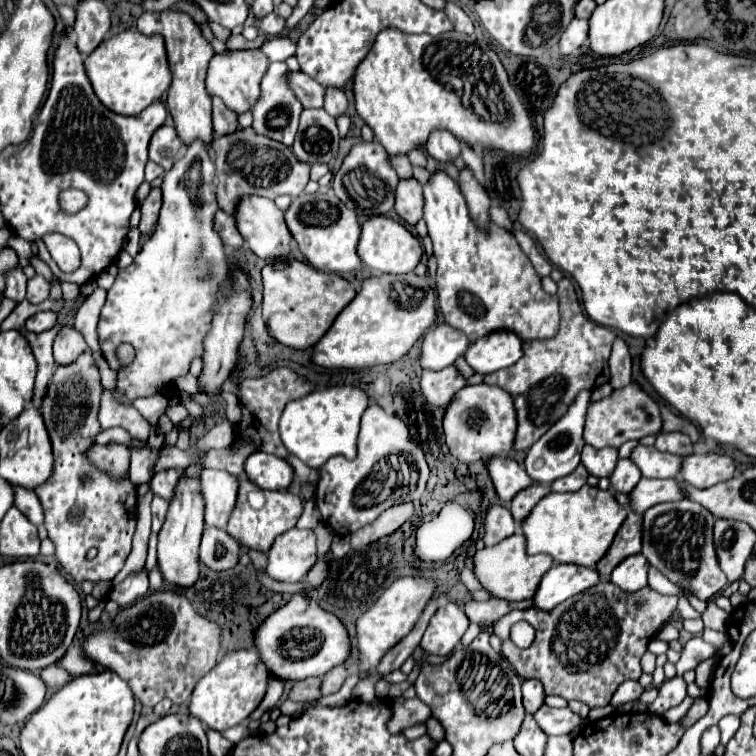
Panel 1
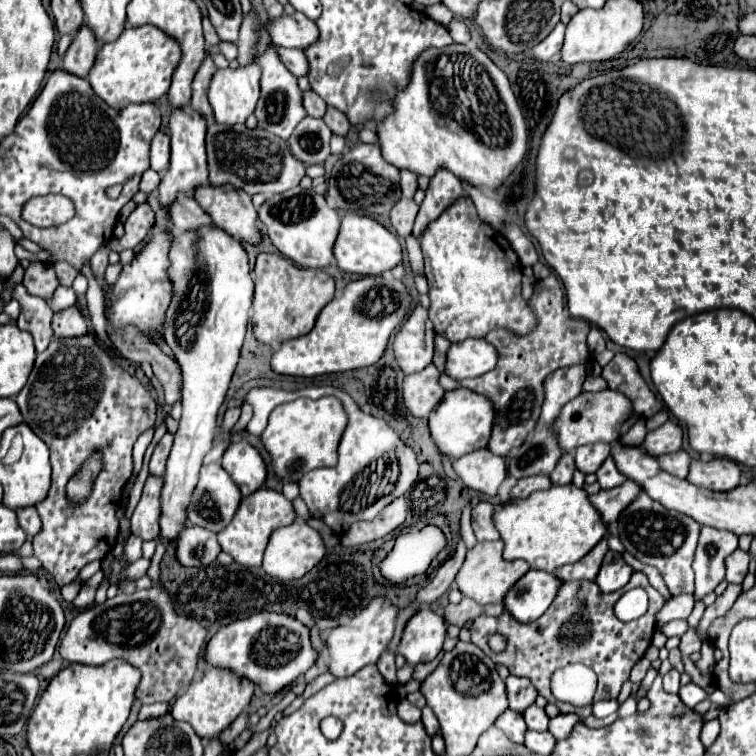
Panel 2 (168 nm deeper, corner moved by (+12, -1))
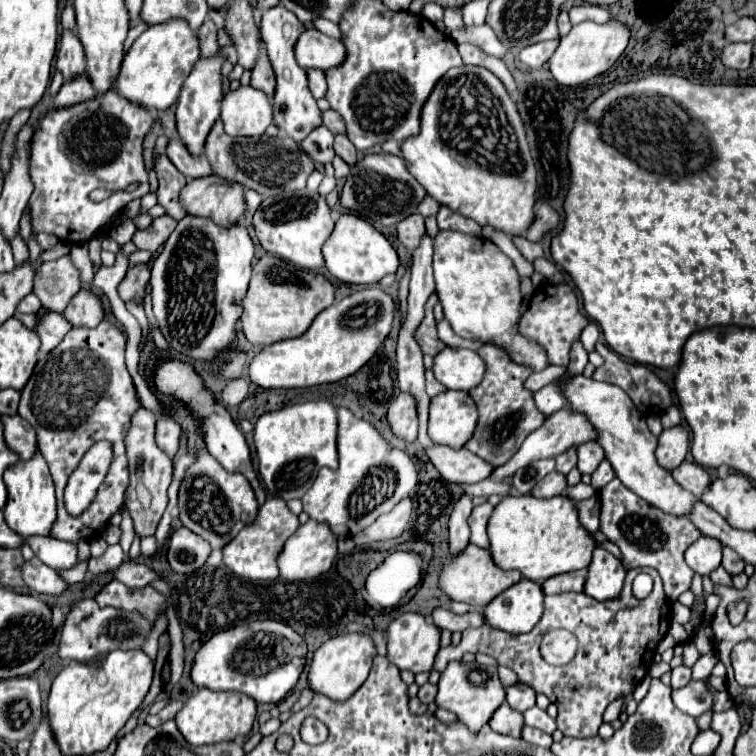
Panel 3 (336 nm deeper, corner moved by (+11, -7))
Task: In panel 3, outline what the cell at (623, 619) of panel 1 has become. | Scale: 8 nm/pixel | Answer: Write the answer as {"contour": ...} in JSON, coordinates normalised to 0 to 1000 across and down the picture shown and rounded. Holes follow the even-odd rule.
{"contour":[[[837,751],[829,757],[827,780],[816,794],[792,796],[774,783],[745,783],[721,788],[721,815],[716,817],[716,825],[705,831],[705,836],[676,841],[644,825],[636,831],[620,831],[612,836],[612,844],[604,854],[591,854],[578,862],[573,886],[586,889],[597,873],[610,870],[615,862],[642,862],[652,868],[660,881],[676,884],[687,894],[687,902],[700,905],[708,915],[721,918],[731,931],[737,931],[737,963],[747,974],[779,976],[790,971],[798,955],[800,937],[816,921],[832,921],[853,897],[864,876],[869,852],[885,833],[885,817],[888,799],[877,783],[872,757],[864,751]],[[848,757],[858,759],[866,772],[864,783],[851,794],[840,791],[835,783],[837,765]],[[731,831],[758,833],[766,849],[761,870],[747,881],[729,881],[713,865],[713,847],[718,836]]]}

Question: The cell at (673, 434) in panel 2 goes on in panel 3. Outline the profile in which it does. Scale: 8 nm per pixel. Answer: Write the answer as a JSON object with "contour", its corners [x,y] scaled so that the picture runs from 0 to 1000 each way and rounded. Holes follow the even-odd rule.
{"contour":[[[890,563],[874,571],[866,603],[880,622],[890,622],[906,608],[909,595],[911,595],[911,571],[903,563]]]}

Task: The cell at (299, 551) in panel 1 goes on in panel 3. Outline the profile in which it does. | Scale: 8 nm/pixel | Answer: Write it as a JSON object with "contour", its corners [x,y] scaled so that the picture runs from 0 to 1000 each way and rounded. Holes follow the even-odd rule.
{"contour":[[[409,688],[406,693],[396,696],[388,709],[380,712],[374,728],[366,735],[366,749],[369,749],[369,762],[390,770],[390,767],[406,767],[406,765],[419,765],[422,759],[433,757],[446,735],[446,712],[435,704],[433,693]]]}

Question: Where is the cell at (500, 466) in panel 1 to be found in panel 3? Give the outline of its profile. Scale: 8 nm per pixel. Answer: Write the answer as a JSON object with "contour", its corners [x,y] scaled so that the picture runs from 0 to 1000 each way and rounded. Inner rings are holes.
{"contour":[[[573,590],[562,595],[570,606],[573,616],[581,622],[581,627],[594,638],[615,638],[615,640],[631,640],[649,630],[655,622],[647,611],[636,608],[634,603],[626,603],[620,595],[597,595],[594,590]]]}

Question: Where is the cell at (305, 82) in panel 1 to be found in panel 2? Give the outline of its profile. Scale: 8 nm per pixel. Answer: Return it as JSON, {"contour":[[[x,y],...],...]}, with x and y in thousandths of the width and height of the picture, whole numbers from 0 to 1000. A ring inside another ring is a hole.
{"contour":[[[413,119],[402,122],[402,143],[413,156],[426,156],[431,151],[431,135]]]}

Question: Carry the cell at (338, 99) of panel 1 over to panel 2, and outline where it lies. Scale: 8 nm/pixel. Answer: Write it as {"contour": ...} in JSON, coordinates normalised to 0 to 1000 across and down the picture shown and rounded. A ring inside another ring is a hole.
{"contour":[[[434,143],[431,153],[429,153],[429,161],[431,161],[431,167],[434,167],[444,180],[458,180],[460,172],[463,172],[460,156],[458,156],[452,148],[442,146],[442,143]]]}

